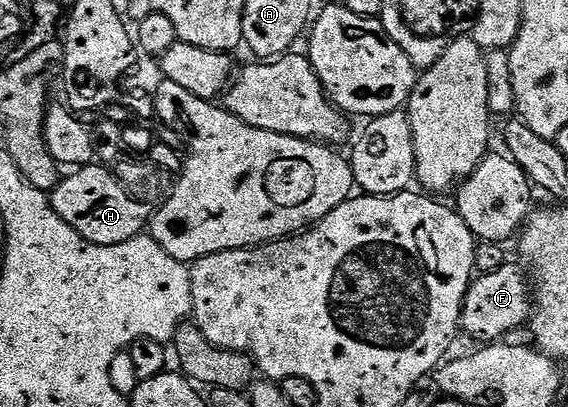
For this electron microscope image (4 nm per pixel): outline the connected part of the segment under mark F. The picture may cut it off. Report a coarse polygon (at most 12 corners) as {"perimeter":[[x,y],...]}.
{"perimeter":[[519,264],[477,276],[468,286],[460,329],[496,343],[534,312]]}

